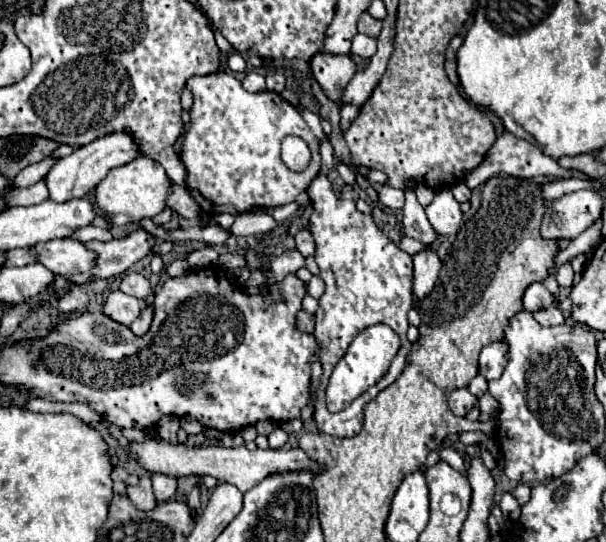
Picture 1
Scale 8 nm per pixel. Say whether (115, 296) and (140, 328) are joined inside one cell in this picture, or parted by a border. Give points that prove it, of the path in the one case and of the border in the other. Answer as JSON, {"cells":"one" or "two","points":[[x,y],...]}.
{"cells":"two","points":[[127,330],[129,326],[136,319],[138,319],[138,317],[140,317],[142,311],[146,308],[146,305]]}

